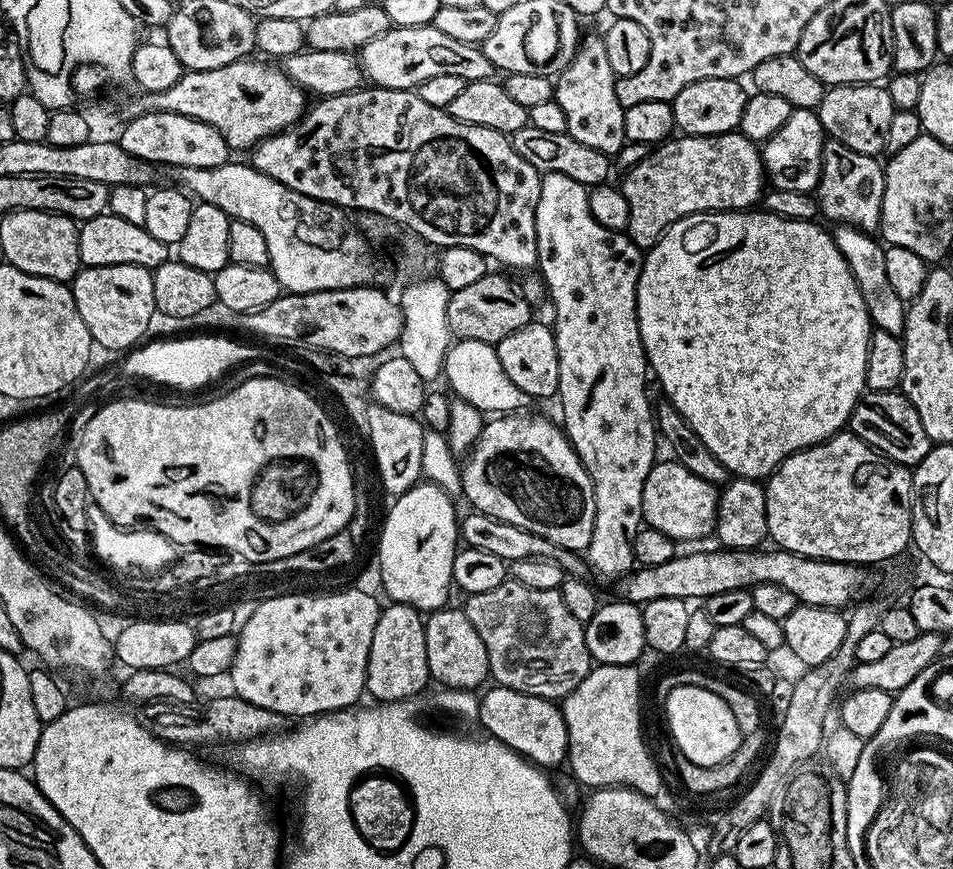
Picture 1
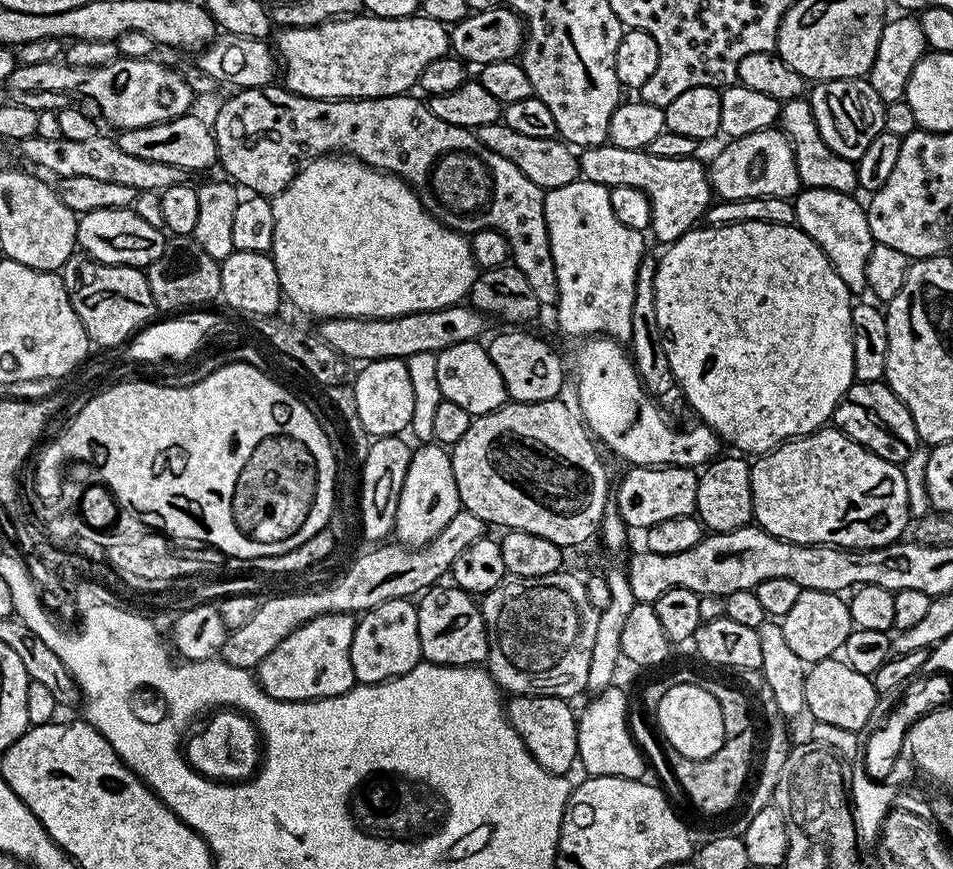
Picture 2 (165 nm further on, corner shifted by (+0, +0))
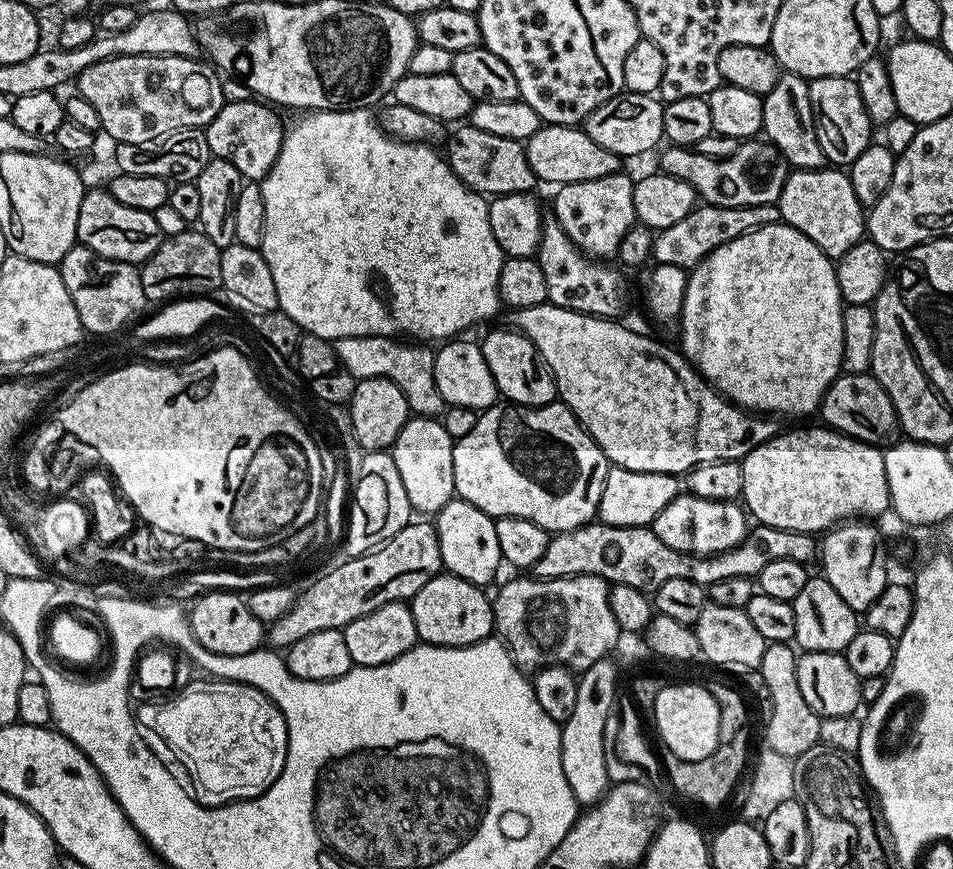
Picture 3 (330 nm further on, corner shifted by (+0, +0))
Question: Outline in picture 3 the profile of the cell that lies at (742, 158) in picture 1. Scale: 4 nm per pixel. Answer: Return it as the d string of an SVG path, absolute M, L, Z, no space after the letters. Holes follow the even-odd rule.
M544 124L538 134L526 141L524 149L537 181L544 183L545 180L551 186L606 178L622 168L621 156L606 150L606 146L598 146L598 142L594 142L594 138L590 138L583 127L570 124Z

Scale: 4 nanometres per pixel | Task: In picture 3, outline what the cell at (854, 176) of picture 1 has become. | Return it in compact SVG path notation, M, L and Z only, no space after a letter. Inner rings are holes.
M784 72L774 82L774 90L770 90L762 98L762 129L768 143L773 144L782 154L782 158L793 169L814 170L825 167L822 146L818 146L818 134L814 126L814 114L810 106L810 90L808 80L796 76L793 72Z

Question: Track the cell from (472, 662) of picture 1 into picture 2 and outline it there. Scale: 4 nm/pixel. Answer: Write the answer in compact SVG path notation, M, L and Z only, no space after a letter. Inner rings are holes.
M433 586L419 597L418 642L420 655L429 664L444 664L447 668L480 666L488 658L488 631L480 604L469 593L455 586Z

